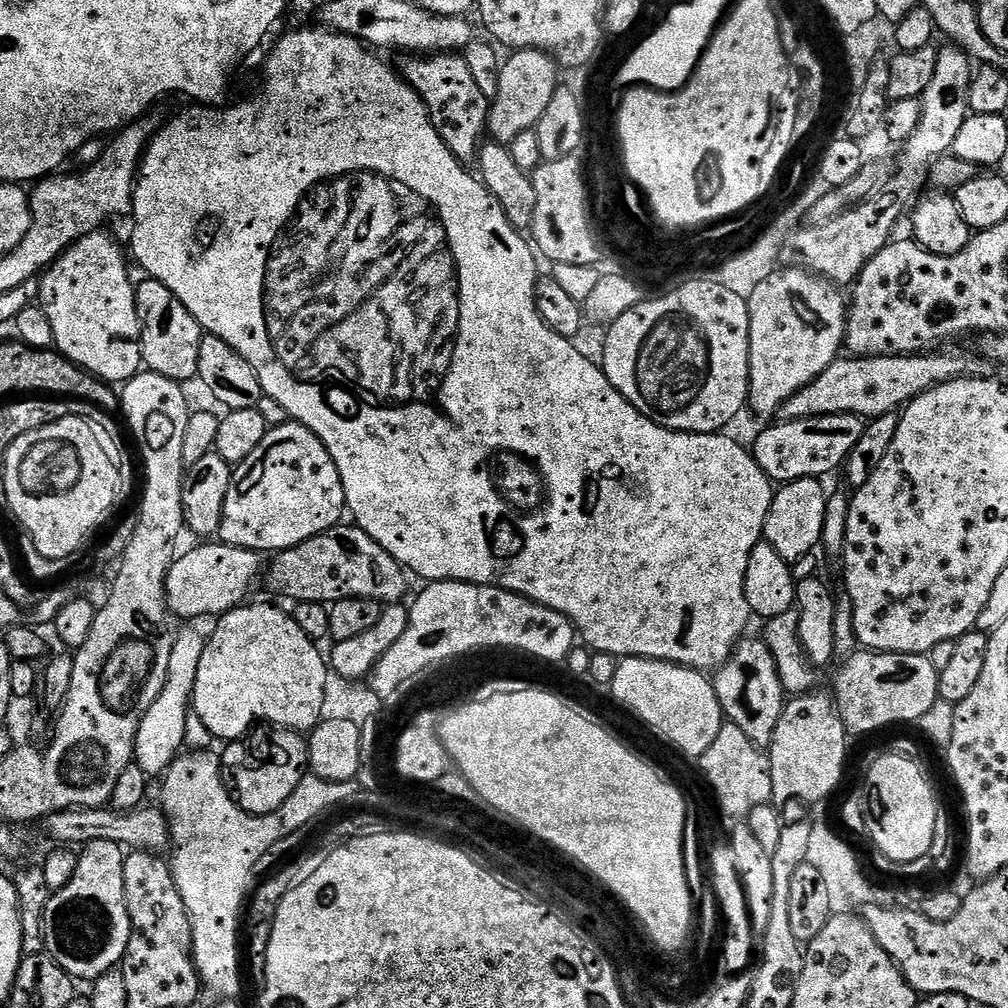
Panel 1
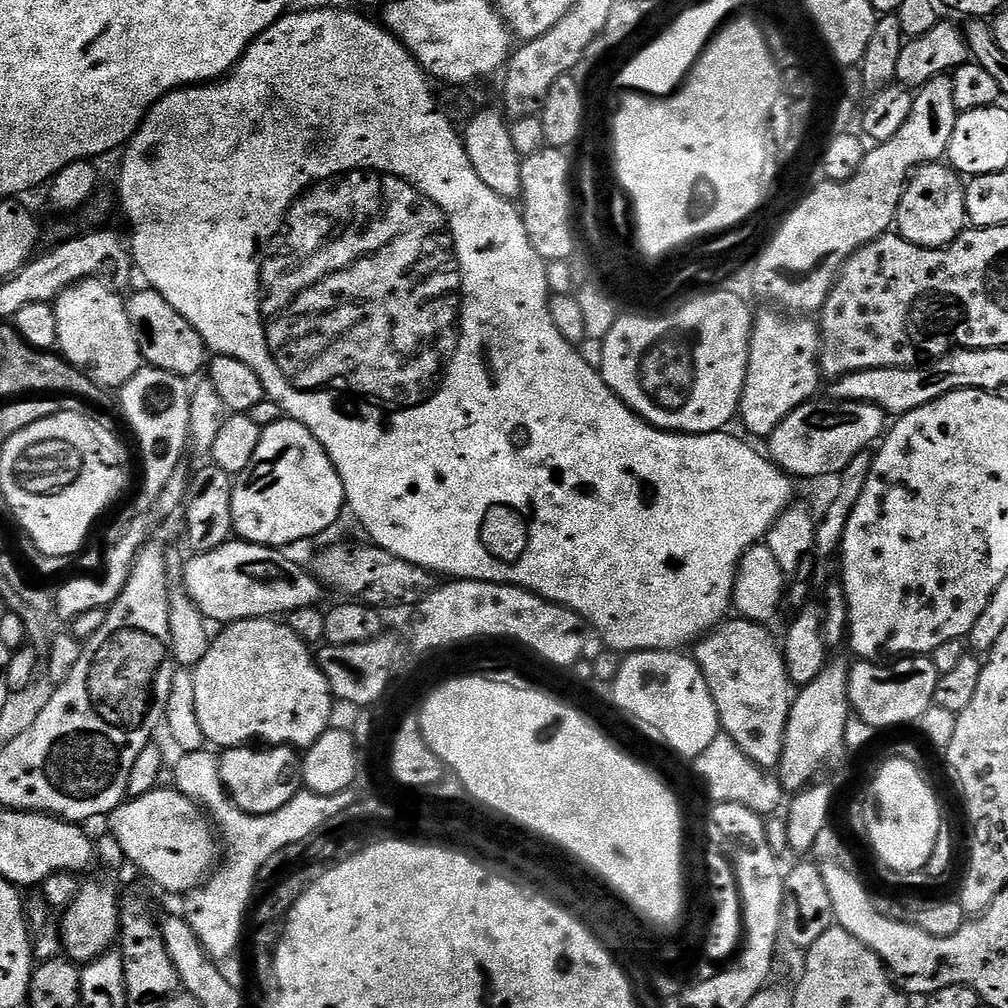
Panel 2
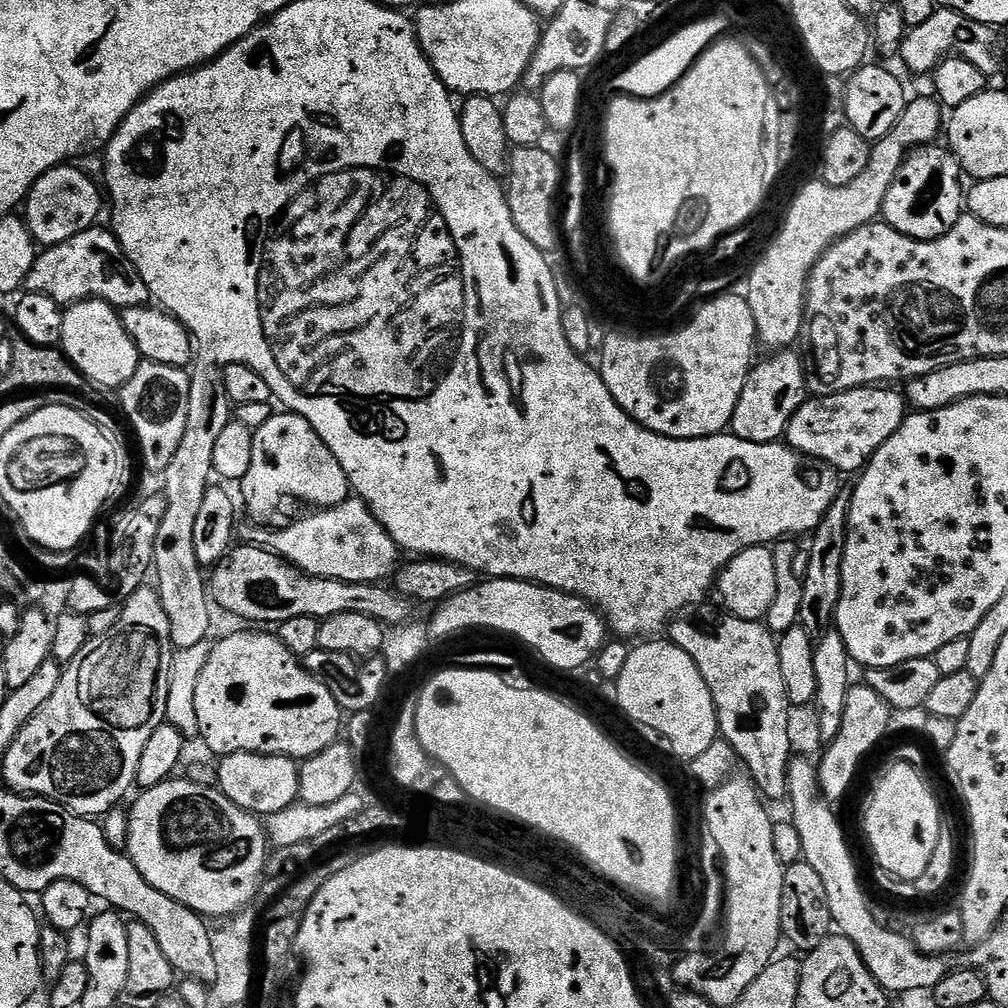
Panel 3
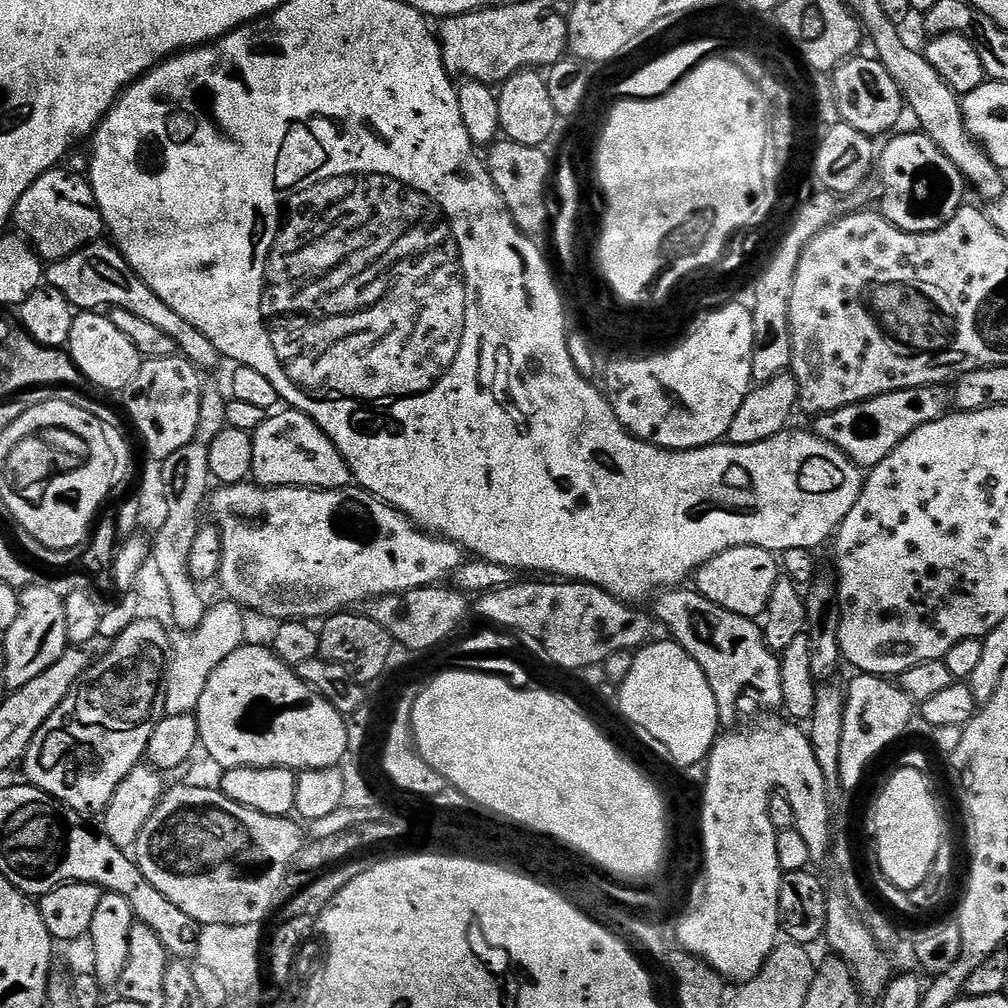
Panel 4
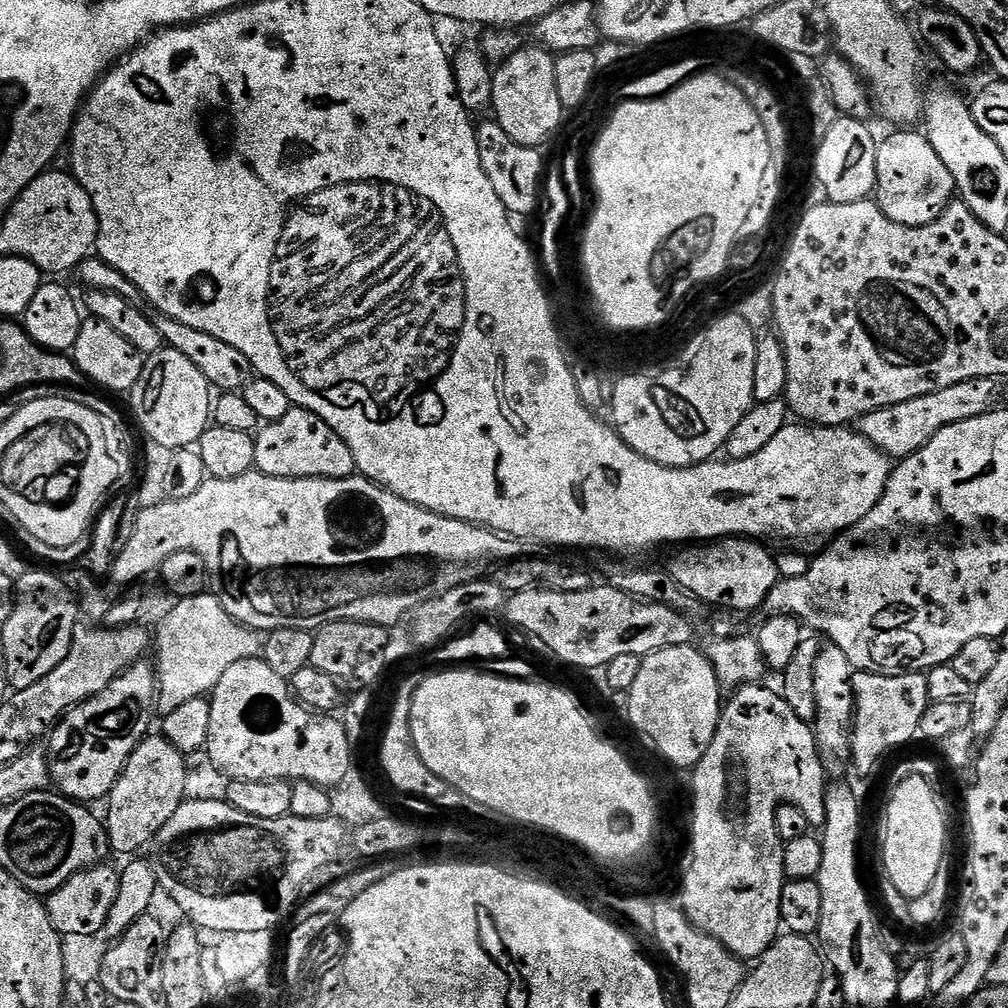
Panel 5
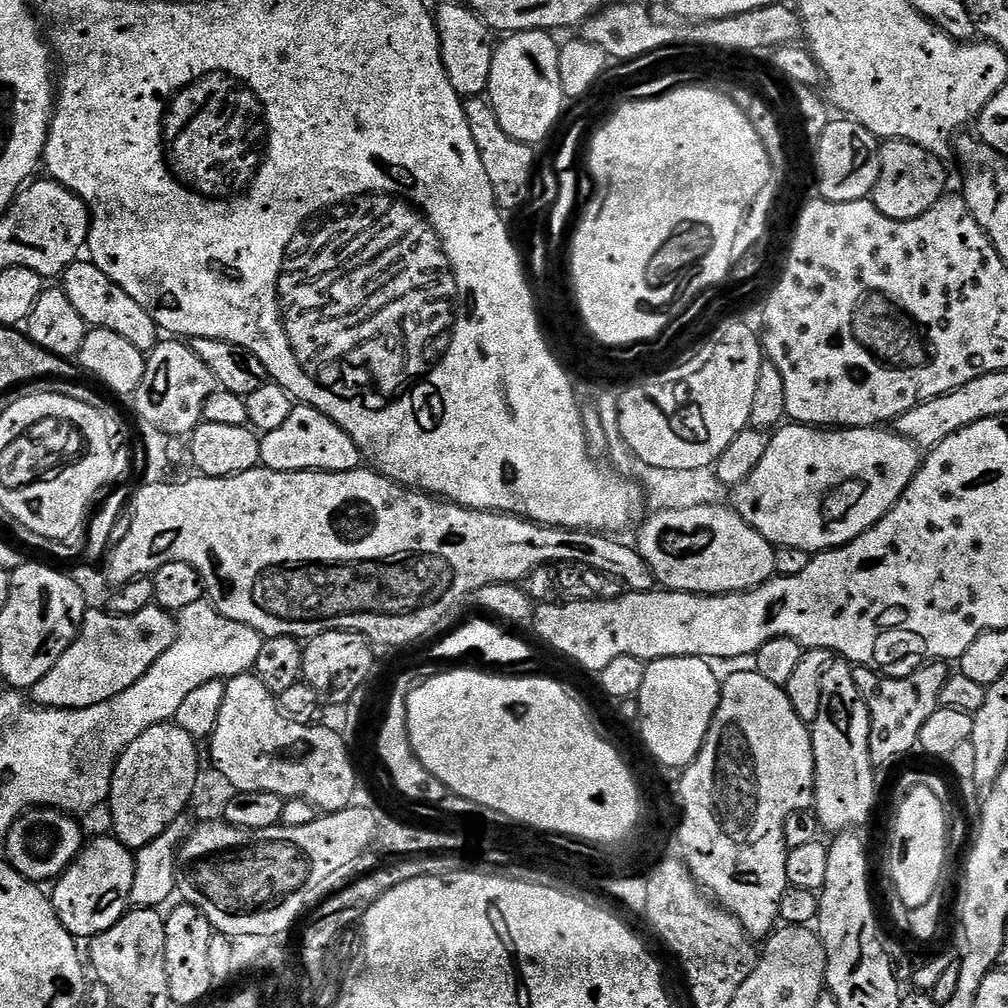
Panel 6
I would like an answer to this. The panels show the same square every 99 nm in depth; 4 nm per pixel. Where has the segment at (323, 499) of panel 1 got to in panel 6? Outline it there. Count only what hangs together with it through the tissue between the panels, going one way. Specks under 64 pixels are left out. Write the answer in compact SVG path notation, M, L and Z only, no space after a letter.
M297 403L290 418L278 426L278 430L263 433L260 441L260 464L279 472L349 472L361 467L362 457L358 446L322 410L314 410L309 404Z

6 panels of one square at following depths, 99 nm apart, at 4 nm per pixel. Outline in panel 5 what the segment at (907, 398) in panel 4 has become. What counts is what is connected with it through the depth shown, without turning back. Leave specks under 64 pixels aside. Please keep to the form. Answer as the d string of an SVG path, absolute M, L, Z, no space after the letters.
M978 378L958 382L954 386L946 386L937 392L922 394L922 398L910 398L910 402L898 402L898 406L886 406L882 410L874 410L855 421L855 431L859 432L866 442L870 442L884 452L893 461L906 459L922 448L938 430L946 426L954 426L954 422L966 422L970 418L978 418L989 411L996 400L997 381L992 378Z

